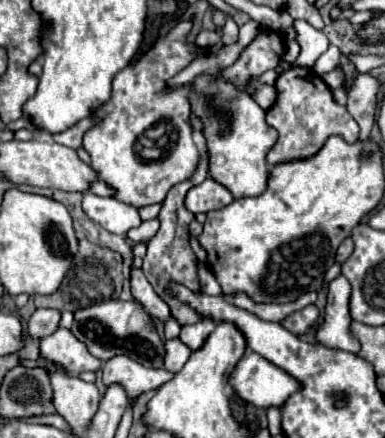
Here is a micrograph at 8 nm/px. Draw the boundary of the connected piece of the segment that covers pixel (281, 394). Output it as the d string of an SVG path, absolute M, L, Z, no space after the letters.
M254 352L242 356L228 384L242 400L262 410L270 406L282 408L284 402L302 388L296 378Z

